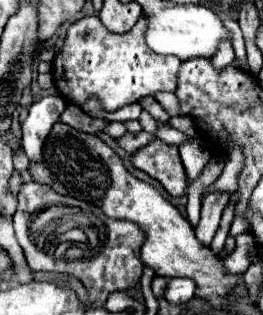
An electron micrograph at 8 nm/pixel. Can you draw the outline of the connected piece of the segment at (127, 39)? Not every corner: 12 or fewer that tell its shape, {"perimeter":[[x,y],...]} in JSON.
{"perimeter":[[98,16],[68,28],[54,58],[62,98],[114,112],[176,90],[180,60]]}

